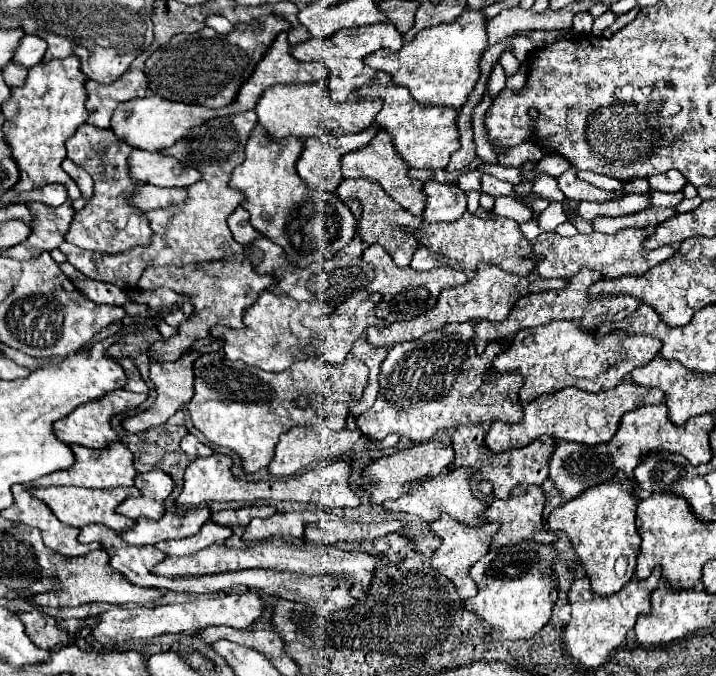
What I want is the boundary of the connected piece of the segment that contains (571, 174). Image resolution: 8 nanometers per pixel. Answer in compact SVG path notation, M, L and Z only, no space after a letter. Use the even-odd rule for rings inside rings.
M571 166L569 170L565 170L559 178L559 188L561 192L571 198L571 200L589 200L589 202L607 202L607 200L615 200L619 198L621 194L619 192L605 192L605 190L599 190L583 180L579 180L577 176L577 170Z

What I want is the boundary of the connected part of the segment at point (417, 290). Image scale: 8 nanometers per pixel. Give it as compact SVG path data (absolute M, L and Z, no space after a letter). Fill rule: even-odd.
M371 244L365 250L363 260L365 262L377 262L377 276L367 286L367 290L383 294L383 304L377 306L377 316L385 318L387 324L393 324L393 322L399 322L399 320L411 320L411 318L431 310L443 288L453 288L453 286L459 286L459 284L471 280L469 274L453 270L453 268L433 268L433 270L427 270L427 272L419 272L419 270L413 270L409 266L401 268L393 262L389 252L379 244ZM385 302L389 304L389 308L385 308Z

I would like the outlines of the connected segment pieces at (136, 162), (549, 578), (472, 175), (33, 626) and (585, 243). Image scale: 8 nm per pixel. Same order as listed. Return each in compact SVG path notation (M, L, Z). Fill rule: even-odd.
M133 150L127 158L127 166L129 166L129 176L133 182L143 182L153 186L181 188L201 178L201 174L195 172L193 168L181 166L175 158L163 156L159 152Z
M521 540L513 546L491 548L489 554L471 568L471 578L479 592L465 602L465 608L473 610L495 628L489 636L491 640L527 640L549 622L551 610L557 602L557 582L553 576L555 556L557 550L549 544Z
M473 170L473 172L467 172L467 174L459 176L457 184L459 184L459 188L465 190L465 192L469 192L469 190L479 190L479 188L481 188L481 176L483 176L481 170Z
M35 608L31 612L15 612L19 620L25 624L25 632L31 638L33 644L37 644L43 650L53 650L59 644L69 644L67 632L59 626L55 618L45 614L41 608Z
M623 228L615 234L579 234L575 238L563 238L555 232L543 232L533 246L533 254L539 258L537 272L543 278L571 278L579 274L581 268L595 268L603 272L605 278L625 276L625 274L643 274L651 264L659 264L665 258L671 258L677 252L677 246L661 246L657 250L645 250L643 242L649 236L649 228Z

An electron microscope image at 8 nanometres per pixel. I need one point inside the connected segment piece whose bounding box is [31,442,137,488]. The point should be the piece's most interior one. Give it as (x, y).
(112, 467)

